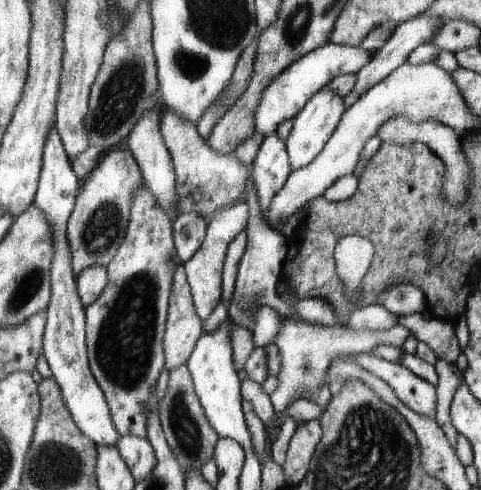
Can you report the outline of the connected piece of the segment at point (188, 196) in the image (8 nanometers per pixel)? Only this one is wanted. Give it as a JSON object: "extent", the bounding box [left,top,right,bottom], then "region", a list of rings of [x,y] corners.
{"extent":[160,110,247,222],"region":[[[166,110],[162,111],[160,134],[170,152],[172,170],[176,178],[176,214],[194,212],[210,222],[212,214],[220,208],[230,208],[238,202],[246,204],[247,168],[234,156],[234,152],[218,154],[201,137],[192,122],[182,120],[180,116]]]}

